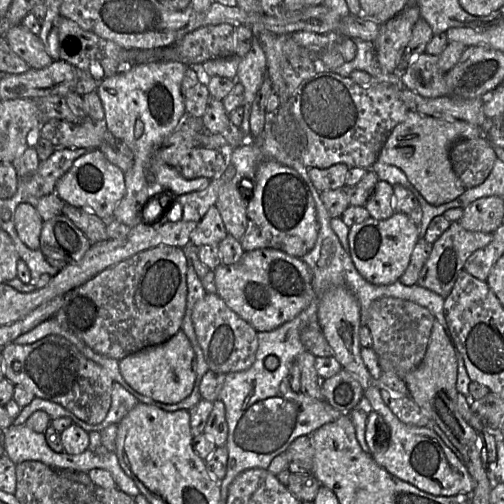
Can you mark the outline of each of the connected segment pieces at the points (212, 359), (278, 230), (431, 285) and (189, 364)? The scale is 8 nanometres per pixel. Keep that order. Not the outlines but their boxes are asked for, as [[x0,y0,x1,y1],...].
[[191,293,258,374],[240,160,319,257],[417,221,492,298],[119,331,196,404]]

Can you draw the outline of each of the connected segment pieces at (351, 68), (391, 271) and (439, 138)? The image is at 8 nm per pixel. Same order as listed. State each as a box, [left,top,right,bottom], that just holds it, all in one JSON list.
[[333,39,400,85],[348,212,419,285],[377,111,482,206]]

